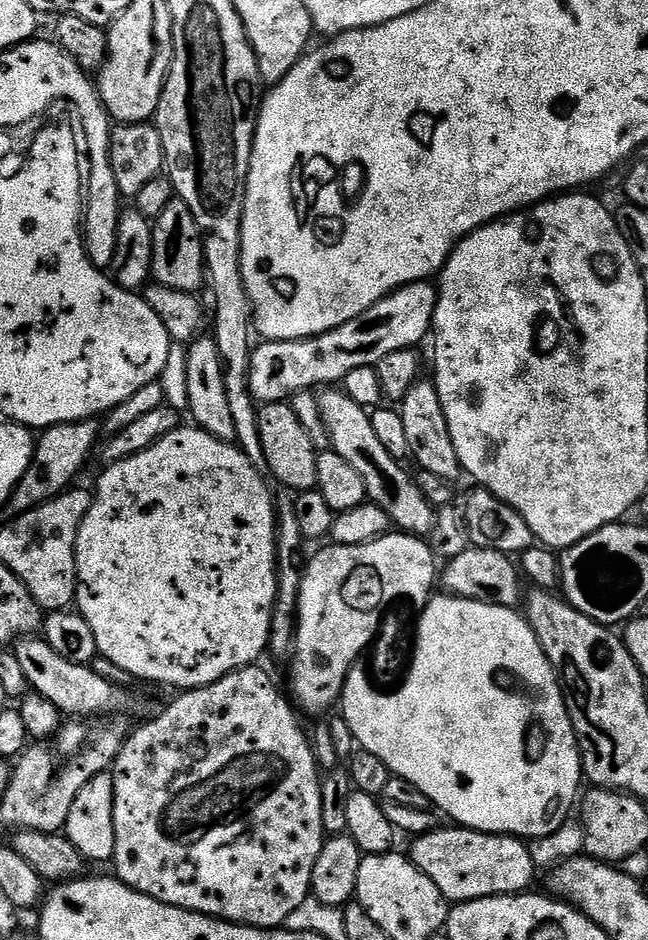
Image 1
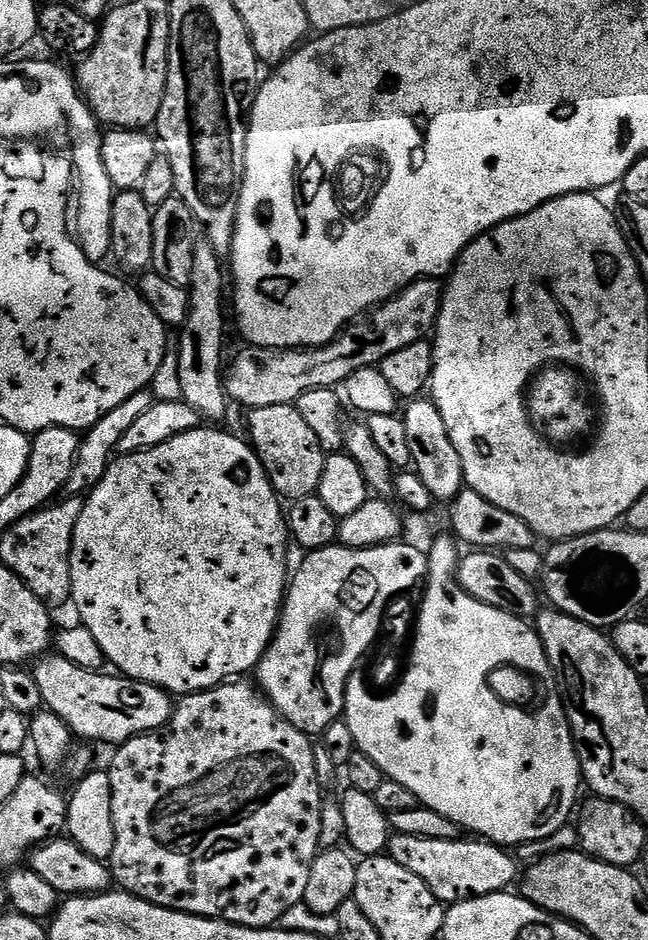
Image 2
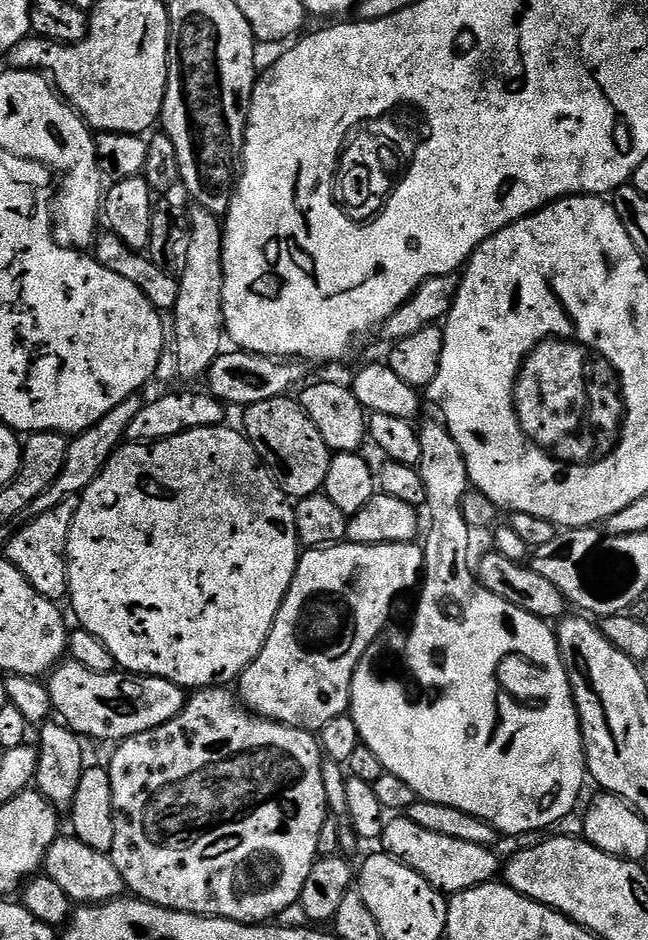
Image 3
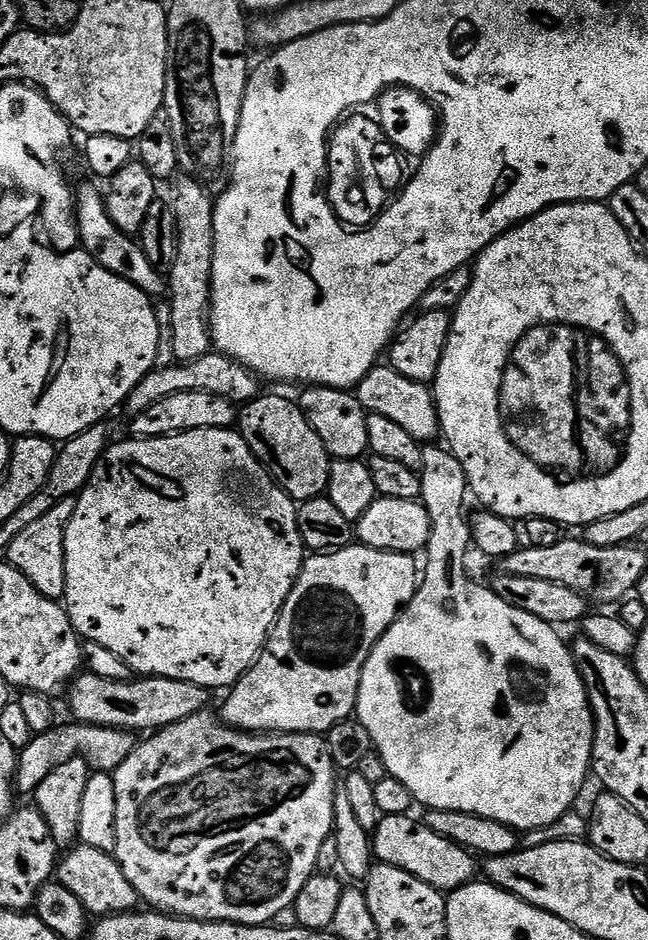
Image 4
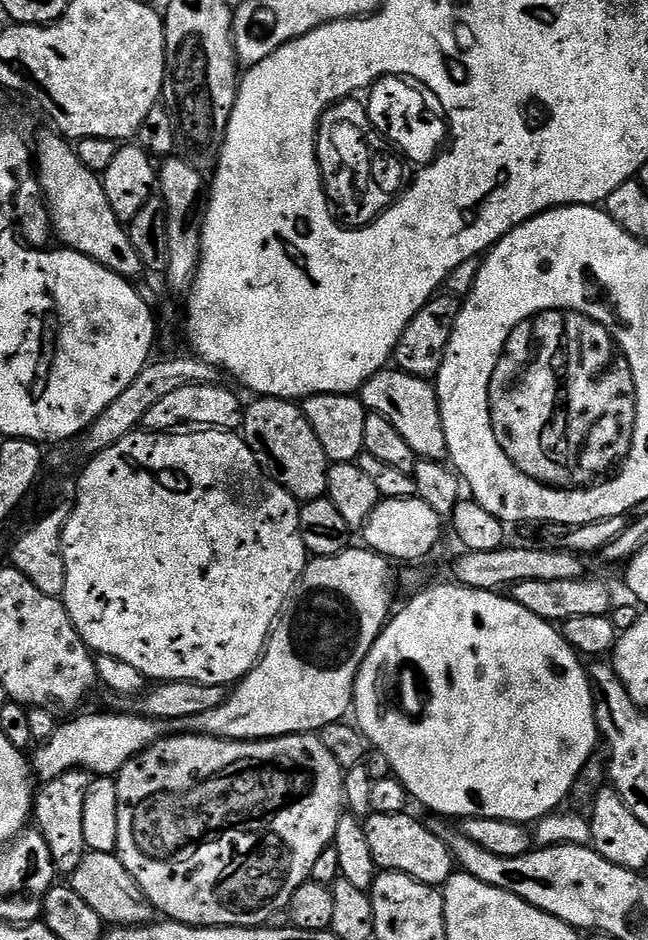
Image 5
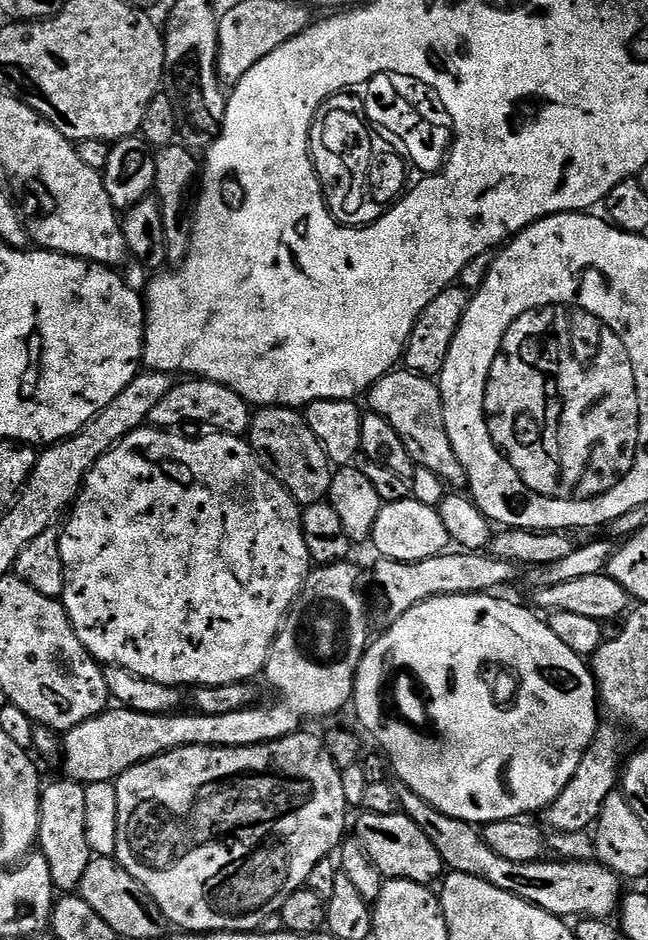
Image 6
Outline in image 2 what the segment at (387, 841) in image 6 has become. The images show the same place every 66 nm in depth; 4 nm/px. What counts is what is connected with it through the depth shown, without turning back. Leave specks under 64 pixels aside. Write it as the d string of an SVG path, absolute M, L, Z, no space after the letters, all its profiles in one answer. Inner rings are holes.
M396 834L391 837L388 841L387 851L390 853L393 860L397 860L402 866L406 866L414 874L418 874L423 878L426 883L430 886L430 890L433 894L439 898L445 905L451 906L459 902L459 900L470 900L474 896L489 896L495 892L503 892L505 890L511 889L512 883L517 883L518 872L516 876L516 860L511 856L509 849L507 847L501 846L499 844L493 844L491 840L487 838L468 838L472 840L456 840L457 838L426 838L425 836L406 836L401 834Z

